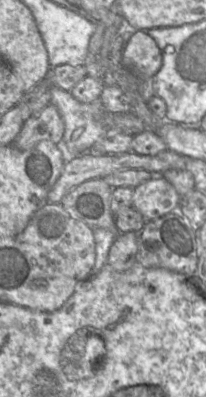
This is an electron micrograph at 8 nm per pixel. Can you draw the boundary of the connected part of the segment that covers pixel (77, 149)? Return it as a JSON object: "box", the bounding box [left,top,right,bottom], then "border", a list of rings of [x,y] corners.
{"box":[50,86,108,155],"border":[[[51,86],[50,93],[51,104],[58,109],[65,125],[63,138],[56,145],[62,146],[66,155],[80,155],[88,152],[108,129],[100,123],[100,115],[107,110],[100,101],[82,103],[75,99],[70,91],[56,86]]]}

